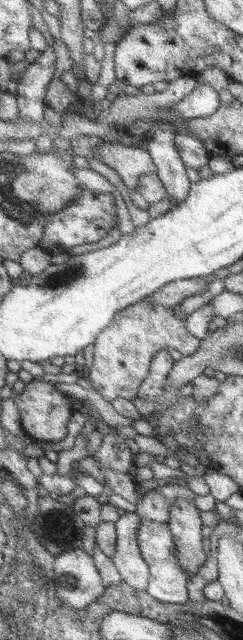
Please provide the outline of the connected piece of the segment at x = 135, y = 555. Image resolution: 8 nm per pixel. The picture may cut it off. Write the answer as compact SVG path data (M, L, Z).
M124 511L120 516L116 522L119 541L116 555L112 560L118 567L123 582L130 585L139 594L144 593L149 589L152 571L141 550L139 540L143 521L137 512Z

